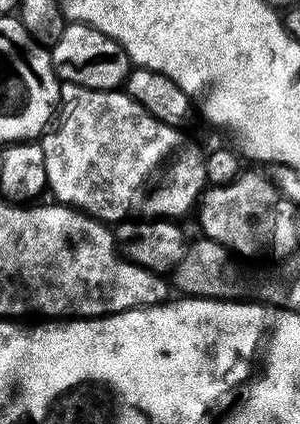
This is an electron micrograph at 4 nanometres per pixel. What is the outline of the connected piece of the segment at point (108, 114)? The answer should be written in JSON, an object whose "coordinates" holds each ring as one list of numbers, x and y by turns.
{"coordinates":[[69,85,63,95,65,100,60,104,55,126,46,139,40,140,43,165,47,165,47,191,57,198,54,200,58,204,72,207,106,225,124,223,126,219,177,221,182,218,180,215,198,206,207,187,206,156,201,155,195,144,188,143,178,128,151,117,123,89,91,91,88,87]]}

